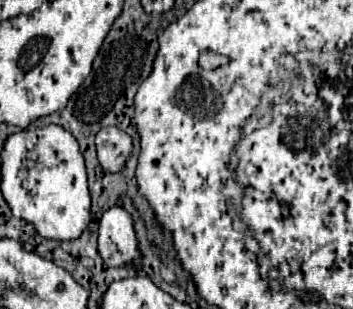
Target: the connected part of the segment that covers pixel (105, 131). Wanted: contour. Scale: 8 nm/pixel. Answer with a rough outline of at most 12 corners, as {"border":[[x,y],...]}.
{"border":[[114,126],[96,136],[98,160],[108,172],[124,168],[132,138]]}

